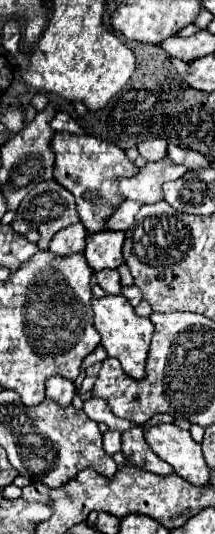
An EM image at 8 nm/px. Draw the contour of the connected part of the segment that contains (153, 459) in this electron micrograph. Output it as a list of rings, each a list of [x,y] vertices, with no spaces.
[[[128,428],[122,432],[122,454],[126,456],[126,462],[140,466],[148,472],[154,474],[172,474],[172,466],[166,464],[164,460],[160,460],[150,446],[146,444],[144,436],[142,436],[142,428]]]

